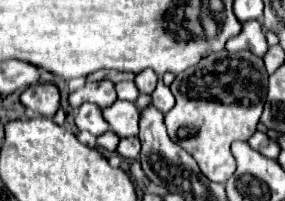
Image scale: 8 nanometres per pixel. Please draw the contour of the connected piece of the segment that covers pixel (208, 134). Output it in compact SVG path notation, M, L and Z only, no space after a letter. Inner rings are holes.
M220 50L210 54L200 64L178 74L172 82L170 90L176 104L164 114L168 136L198 162L208 180L224 184L236 170L230 144L234 140L248 140L256 132L264 108L266 86L268 74L264 62L248 50Z

